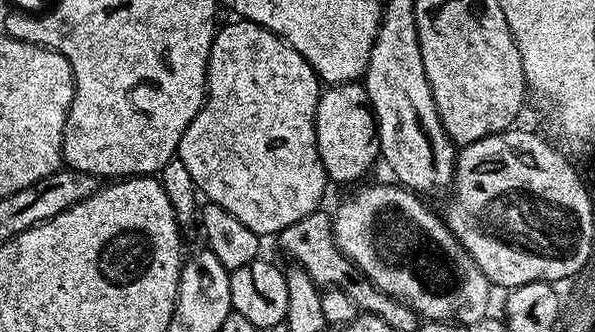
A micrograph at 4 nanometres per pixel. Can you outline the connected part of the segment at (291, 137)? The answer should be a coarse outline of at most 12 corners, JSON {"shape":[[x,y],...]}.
{"shape":[[216,31],[177,160],[260,237],[322,205],[321,81],[283,37]]}

